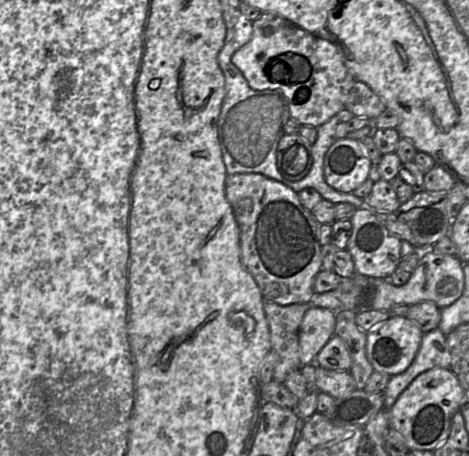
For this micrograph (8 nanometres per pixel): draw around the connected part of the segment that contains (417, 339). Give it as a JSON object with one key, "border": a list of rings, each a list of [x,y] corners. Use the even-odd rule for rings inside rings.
{"border":[[[390,317],[367,332],[366,352],[374,371],[391,376],[404,372],[415,359],[423,335],[407,317]]]}

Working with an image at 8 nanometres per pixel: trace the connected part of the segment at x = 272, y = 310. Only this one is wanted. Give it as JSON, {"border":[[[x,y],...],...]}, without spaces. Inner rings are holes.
{"border":[[[265,301],[264,312],[270,329],[272,350],[278,355],[273,380],[283,383],[288,375],[302,366],[299,331],[311,303],[279,305]]]}

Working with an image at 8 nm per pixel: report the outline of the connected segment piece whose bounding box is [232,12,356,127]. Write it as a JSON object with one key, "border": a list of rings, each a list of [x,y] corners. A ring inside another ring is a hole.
{"border":[[[263,12],[256,21],[253,21],[251,40],[234,53],[232,61],[254,90],[280,91],[287,101],[291,119],[299,121],[304,126],[320,127],[346,108],[349,93],[356,80],[334,43],[305,31],[293,22],[271,12]]]}

